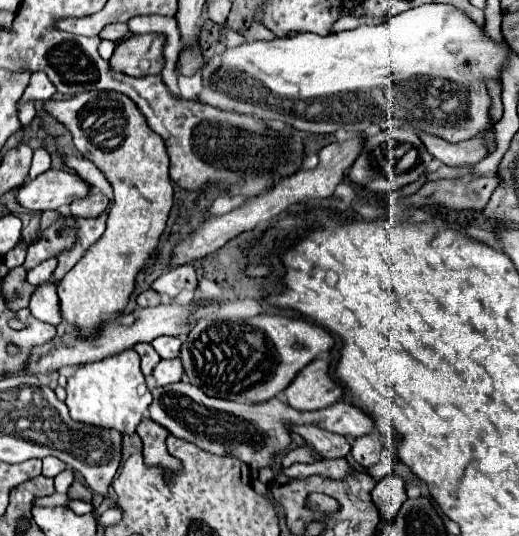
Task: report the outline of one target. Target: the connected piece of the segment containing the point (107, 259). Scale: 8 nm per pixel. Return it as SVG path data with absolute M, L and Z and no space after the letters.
M86 91L78 93L74 99L68 101L46 101L44 109L50 111L60 123L64 123L72 137L76 149L96 163L100 171L104 171L106 179L112 183L114 191L114 207L108 213L108 223L104 235L88 247L82 259L64 275L58 283L58 299L60 299L60 313L66 323L72 325L74 331L92 331L92 327L100 327L104 319L118 315L130 301L130 295L136 285L136 275L144 269L148 259L154 255L158 247L158 239L166 227L166 219L172 207L172 183L168 175L168 153L160 135L152 133L140 109L118 91Z

